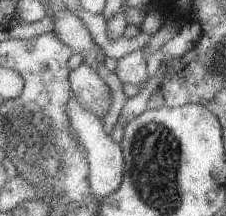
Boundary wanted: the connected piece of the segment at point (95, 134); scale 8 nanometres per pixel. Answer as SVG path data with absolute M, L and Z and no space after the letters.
M71 95L69 99L68 115L70 118L71 129L75 131L76 136L81 140L83 146L88 151L89 162L89 184L91 194L97 198L105 198L113 194L121 186L124 171L124 156L121 145L115 142L109 134L103 129L103 124L99 118L95 118L91 112L87 112L81 104L77 104L75 97Z

